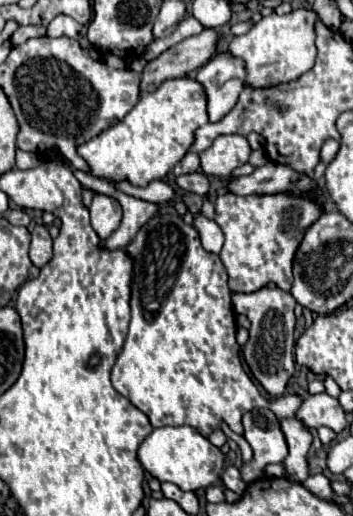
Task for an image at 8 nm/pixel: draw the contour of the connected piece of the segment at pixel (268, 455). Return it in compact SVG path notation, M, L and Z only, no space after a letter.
M252 409L244 415L244 437L250 443L254 455L252 461L240 467L240 475L246 483L264 475L264 467L270 463L282 463L288 455L288 445L280 429L280 419L270 409Z

